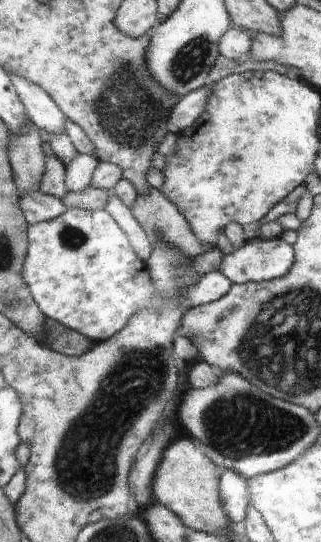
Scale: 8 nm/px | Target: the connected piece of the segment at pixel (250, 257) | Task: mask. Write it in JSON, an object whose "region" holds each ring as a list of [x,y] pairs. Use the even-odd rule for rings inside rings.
{"region":[[[250,236],[243,247],[225,255],[220,264],[220,271],[231,283],[270,281],[285,276],[294,263],[294,248],[283,239],[259,239]]]}

